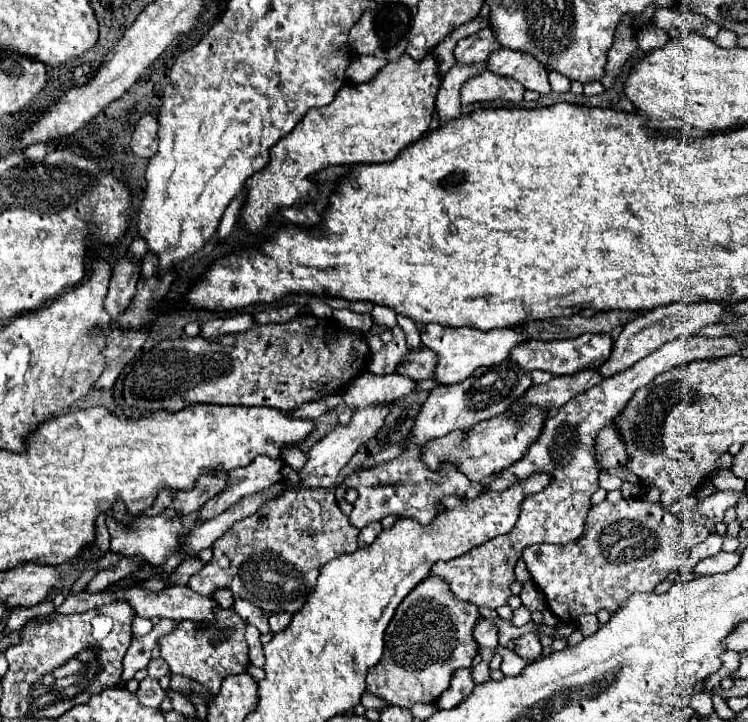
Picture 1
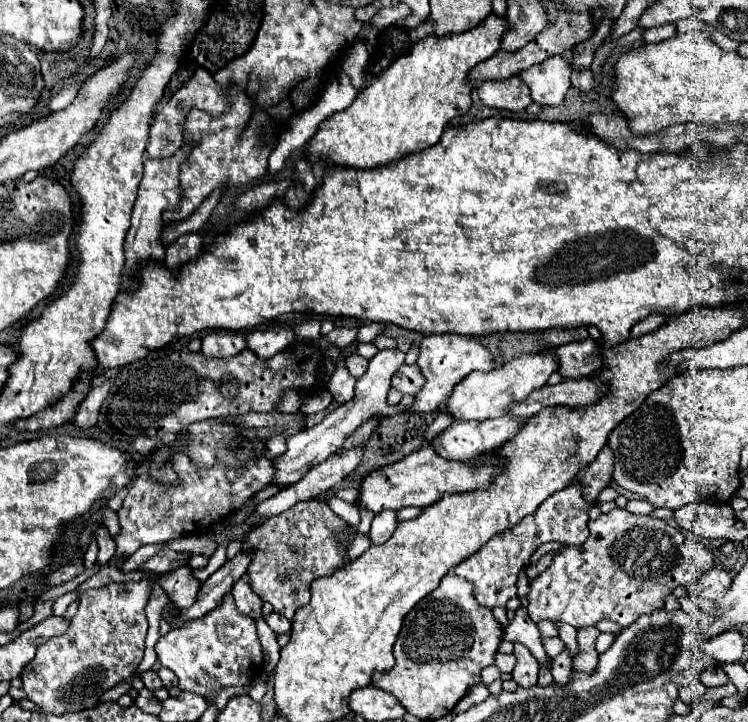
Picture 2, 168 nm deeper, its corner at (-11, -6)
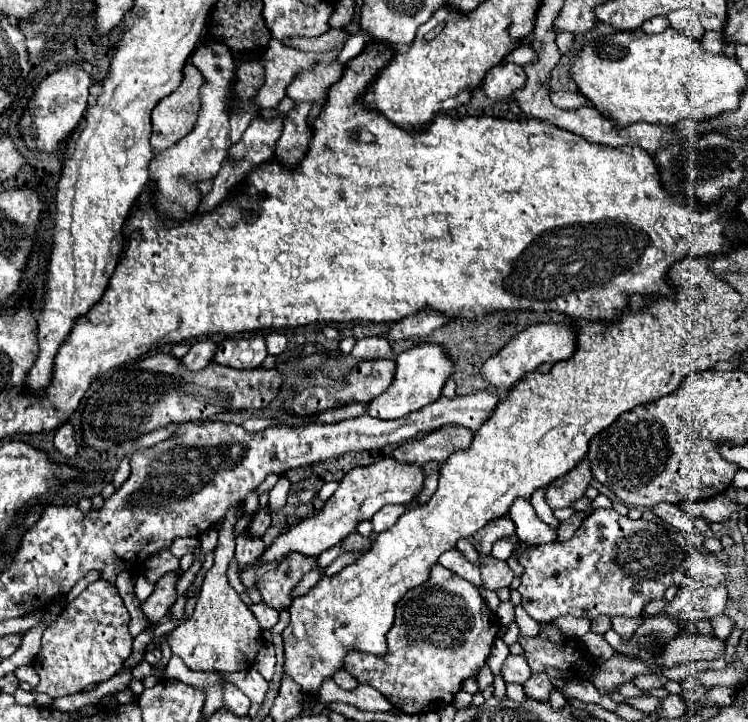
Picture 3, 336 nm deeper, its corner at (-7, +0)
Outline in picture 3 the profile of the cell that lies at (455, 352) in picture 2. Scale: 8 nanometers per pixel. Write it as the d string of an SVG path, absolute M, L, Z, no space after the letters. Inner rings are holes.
M434 343L412 347L396 357L396 373L390 387L374 401L370 401L366 413L376 419L400 419L414 411L420 411L422 407L434 403L442 395L442 387L450 375L452 375L452 363L448 361L444 347L438 347Z

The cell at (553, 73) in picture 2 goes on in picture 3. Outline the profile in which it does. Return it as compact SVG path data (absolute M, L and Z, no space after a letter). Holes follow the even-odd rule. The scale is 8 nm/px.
M566 91L566 93L550 93L550 99L554 101L554 105L558 105L562 109L578 109L578 107L588 103L588 99L584 95L570 93L570 91Z

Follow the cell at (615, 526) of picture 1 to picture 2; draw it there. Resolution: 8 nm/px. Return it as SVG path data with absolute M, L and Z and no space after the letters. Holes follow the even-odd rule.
M614 509L590 521L588 527L590 527L590 537L584 545L562 547L560 551L556 551L552 565L530 583L528 613L534 623L550 619L550 621L564 621L576 629L582 629L582 627L592 627L602 619L608 619L622 627L628 627L640 615L652 613L656 607L662 607L664 597L670 595L672 589L678 585L696 583L696 579L704 571L708 571L708 567L714 567L712 547L706 547L700 539L684 537L676 527L668 525L664 519L634 515L628 513L626 509Z

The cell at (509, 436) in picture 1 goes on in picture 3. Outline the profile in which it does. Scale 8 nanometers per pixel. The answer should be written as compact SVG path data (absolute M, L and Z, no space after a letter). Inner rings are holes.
M386 457L374 465L368 467L356 467L348 471L336 493L324 503L324 507L296 525L290 525L284 533L280 533L274 543L264 551L258 563L274 563L284 561L290 553L302 553L306 557L318 557L326 549L340 545L350 533L356 533L358 523L370 521L378 509L382 509L386 503L400 503L408 505L424 487L424 469L420 465L404 465L396 463L394 459Z

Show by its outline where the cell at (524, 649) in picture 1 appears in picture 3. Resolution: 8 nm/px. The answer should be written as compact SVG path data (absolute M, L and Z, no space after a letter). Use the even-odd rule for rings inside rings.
M508 655L500 667L500 675L504 683L524 683L532 675L532 669L528 669L522 655Z

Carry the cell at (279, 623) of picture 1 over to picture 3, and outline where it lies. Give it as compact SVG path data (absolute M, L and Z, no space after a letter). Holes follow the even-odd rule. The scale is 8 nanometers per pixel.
M264 601L262 603L252 603L250 611L254 613L254 617L258 619L262 629L272 629L278 623L278 611L268 607Z

